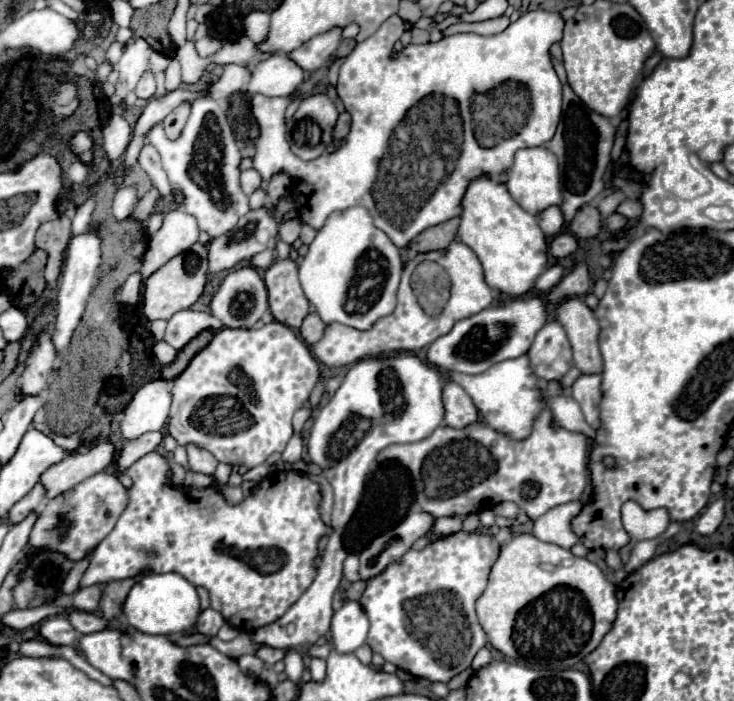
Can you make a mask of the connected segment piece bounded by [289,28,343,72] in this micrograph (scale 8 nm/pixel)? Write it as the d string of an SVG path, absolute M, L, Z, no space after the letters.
M331 28L325 34L319 34L315 38L311 38L309 42L305 42L301 48L293 50L289 54L291 60L295 60L305 72L313 72L319 70L321 66L325 66L327 58L331 54L335 54L337 46L341 44L343 36L341 36L343 28Z

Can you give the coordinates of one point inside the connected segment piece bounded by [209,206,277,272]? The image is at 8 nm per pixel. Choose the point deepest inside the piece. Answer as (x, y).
(256, 231)

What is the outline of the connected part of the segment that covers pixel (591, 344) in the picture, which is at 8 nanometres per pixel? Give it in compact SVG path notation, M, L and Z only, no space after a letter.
M571 296L559 302L557 320L563 324L569 336L575 366L585 374L601 372L603 360L597 346L599 324L593 310L583 302L583 298Z

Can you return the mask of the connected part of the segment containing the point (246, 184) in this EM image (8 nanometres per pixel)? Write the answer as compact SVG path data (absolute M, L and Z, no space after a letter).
M243 170L241 172L241 190L247 194L247 196L251 196L257 188L259 188L259 184L261 184L261 176L259 176L259 172L257 170Z

